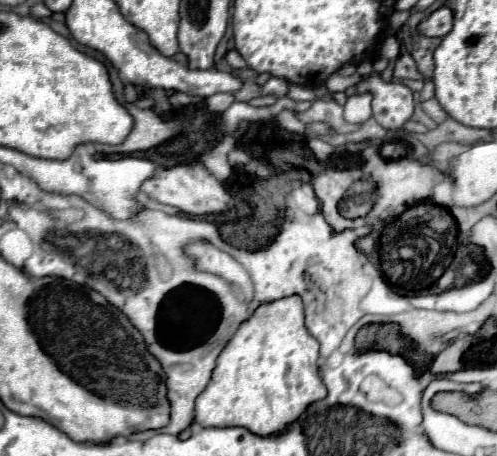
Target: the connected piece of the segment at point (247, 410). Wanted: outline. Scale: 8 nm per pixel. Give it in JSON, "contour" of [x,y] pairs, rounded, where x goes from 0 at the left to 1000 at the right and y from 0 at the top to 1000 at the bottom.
{"contour":[[[602,647],[521,669],[509,691],[481,713],[477,730],[441,774],[425,836],[400,862],[400,875],[392,875],[392,928],[404,936],[493,936],[517,954],[565,950],[630,879],[642,879],[658,866],[658,853],[642,827],[638,783],[642,752],[614,717],[610,660]]]}

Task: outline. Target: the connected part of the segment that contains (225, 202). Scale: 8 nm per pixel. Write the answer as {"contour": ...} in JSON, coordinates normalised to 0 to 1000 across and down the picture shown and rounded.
{"contour":[[[404,353],[384,357],[384,362],[352,362],[344,371],[324,371],[312,388],[296,393],[296,401],[284,406],[284,423],[320,441],[320,445],[348,450],[360,463],[380,467],[380,471],[445,467],[461,450],[469,454],[477,445]]]}

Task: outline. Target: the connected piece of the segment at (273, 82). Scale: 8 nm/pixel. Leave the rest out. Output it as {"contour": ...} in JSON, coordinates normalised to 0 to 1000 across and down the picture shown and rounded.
{"contour":[[[545,169],[529,191],[525,191],[525,208],[553,208],[553,213],[573,213],[581,204],[581,186],[573,173],[557,173]]]}

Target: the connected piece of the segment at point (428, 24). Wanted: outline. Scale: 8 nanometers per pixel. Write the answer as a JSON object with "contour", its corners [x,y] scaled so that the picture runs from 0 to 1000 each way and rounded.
{"contour":[[[887,15],[843,55],[843,68],[863,81],[895,81],[907,68],[907,59],[911,59],[911,24],[903,15]]]}

